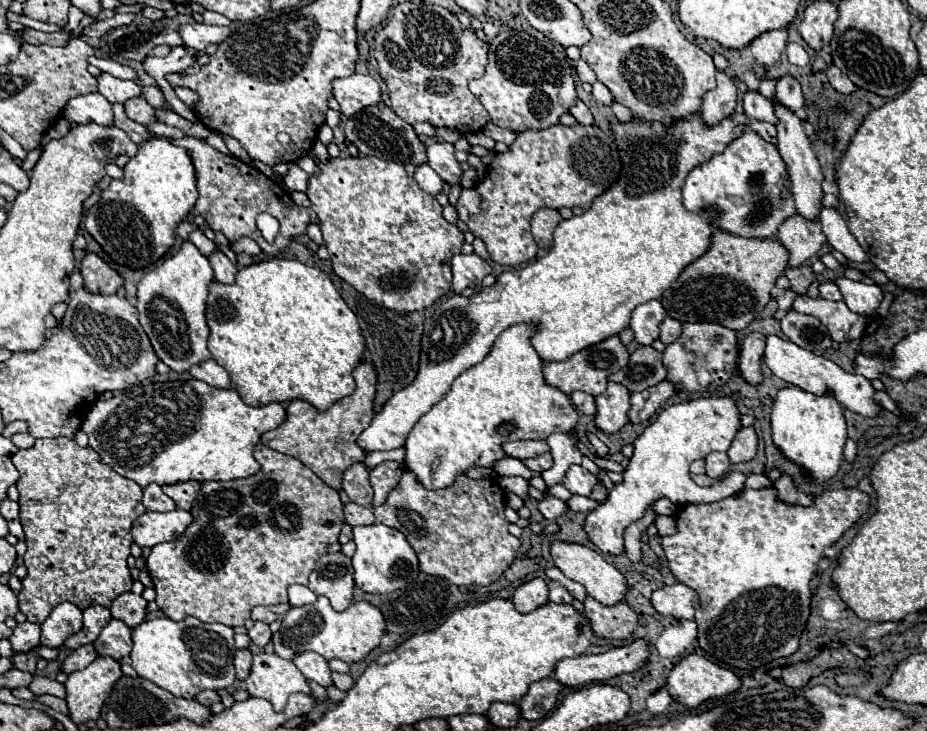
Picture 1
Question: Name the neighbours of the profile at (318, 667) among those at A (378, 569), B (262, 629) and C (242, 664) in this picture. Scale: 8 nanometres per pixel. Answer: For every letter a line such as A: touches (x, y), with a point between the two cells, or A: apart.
A: apart
B: apart
C: apart

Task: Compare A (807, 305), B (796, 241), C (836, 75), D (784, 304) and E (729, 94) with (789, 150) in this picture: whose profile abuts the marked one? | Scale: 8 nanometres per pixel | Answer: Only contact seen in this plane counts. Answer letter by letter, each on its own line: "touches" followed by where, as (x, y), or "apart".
A: apart
B: touches (806, 219)
C: apart
D: apart
E: apart

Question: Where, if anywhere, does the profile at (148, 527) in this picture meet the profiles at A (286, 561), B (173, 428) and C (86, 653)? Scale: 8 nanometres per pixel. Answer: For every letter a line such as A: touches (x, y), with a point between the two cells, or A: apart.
A: touches (179, 535)
B: apart
C: apart

